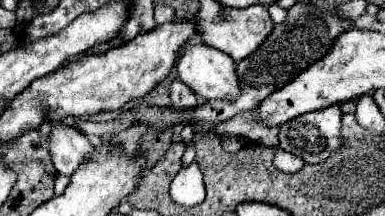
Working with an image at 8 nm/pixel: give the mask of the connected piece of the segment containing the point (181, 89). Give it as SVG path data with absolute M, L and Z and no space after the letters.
M179 79L171 83L171 107L173 109L193 109L193 105L199 105L197 95Z

